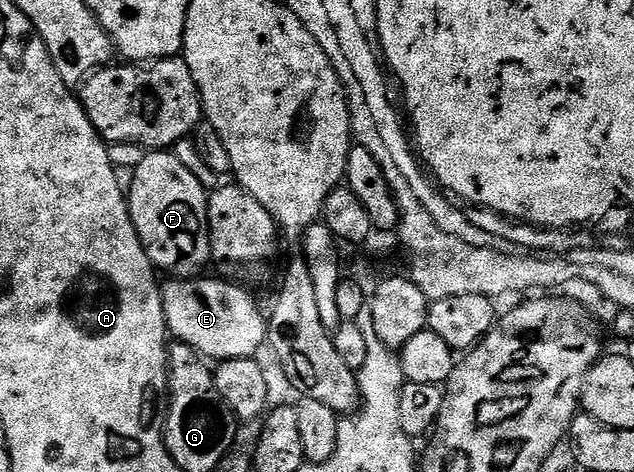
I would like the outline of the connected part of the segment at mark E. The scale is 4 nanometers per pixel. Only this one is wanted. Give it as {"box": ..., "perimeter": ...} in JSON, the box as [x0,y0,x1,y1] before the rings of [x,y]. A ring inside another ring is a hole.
{"box":[160,276,268,364],"perimeter":[[[191,276],[177,280],[163,281],[160,286],[161,310],[169,337],[177,340],[183,346],[190,346],[195,354],[203,359],[215,358],[215,363],[221,364],[237,358],[254,358],[257,350],[267,345],[268,318],[265,313],[260,314],[257,306],[252,302],[248,291],[233,286],[233,281],[218,278],[202,278]]]}

